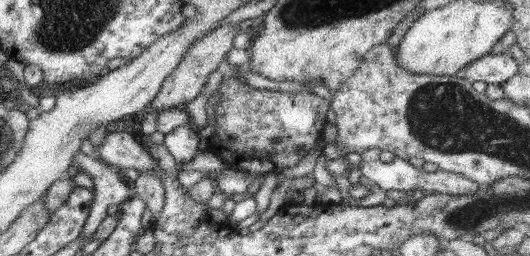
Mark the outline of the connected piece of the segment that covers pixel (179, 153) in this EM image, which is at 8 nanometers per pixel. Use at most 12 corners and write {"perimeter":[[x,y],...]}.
{"perimeter":[[184,124],[165,135],[176,162],[189,162],[199,151],[199,131]]}

